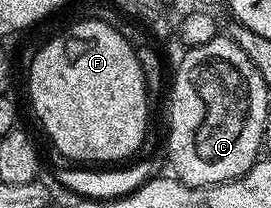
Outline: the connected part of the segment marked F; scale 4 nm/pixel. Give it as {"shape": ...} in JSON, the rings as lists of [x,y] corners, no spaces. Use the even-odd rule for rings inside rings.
{"shape":[[[86,18],[83,22],[74,22],[63,34],[55,36],[51,42],[46,42],[34,54],[34,59],[30,62],[30,102],[34,105],[34,114],[42,121],[42,126],[46,129],[48,137],[54,141],[54,146],[66,158],[75,158],[78,164],[118,164],[128,158],[134,157],[142,146],[142,141],[146,138],[146,121],[150,118],[150,102],[146,89],[146,77],[144,72],[140,72],[140,60],[136,60],[135,43],[130,43],[116,27],[110,22],[101,22],[98,18]]]}

